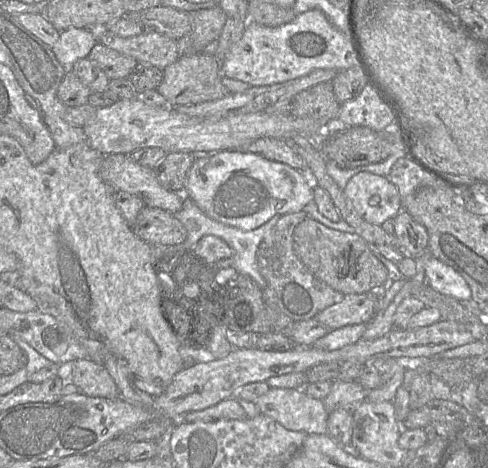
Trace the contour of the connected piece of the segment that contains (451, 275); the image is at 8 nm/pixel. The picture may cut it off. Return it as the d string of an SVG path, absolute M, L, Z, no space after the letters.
M434 256L426 262L425 279L428 286L445 296L458 301L471 299L471 290L464 278Z

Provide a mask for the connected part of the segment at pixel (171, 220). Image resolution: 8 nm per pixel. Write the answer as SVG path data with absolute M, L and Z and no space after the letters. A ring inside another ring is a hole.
M144 206L131 228L147 244L178 245L187 237L186 228L174 214L160 208Z

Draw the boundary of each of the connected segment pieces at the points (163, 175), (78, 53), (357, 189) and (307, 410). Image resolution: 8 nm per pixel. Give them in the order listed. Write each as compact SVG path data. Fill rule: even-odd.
M188 152L167 153L164 160L153 169L160 185L172 192L184 192L195 158L195 154Z
M70 28L60 32L59 40L51 48L57 60L70 69L74 63L89 56L97 41L84 28Z
M370 172L354 175L344 195L358 215L371 224L382 225L403 210L397 187L387 177Z
M270 388L254 404L289 431L327 434L329 413L323 400L306 395L303 389Z

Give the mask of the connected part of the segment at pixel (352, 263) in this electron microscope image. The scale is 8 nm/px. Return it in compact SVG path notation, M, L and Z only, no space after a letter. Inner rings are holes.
M306 217L293 231L293 249L312 275L343 295L378 291L388 284L387 268L355 233L334 230Z

